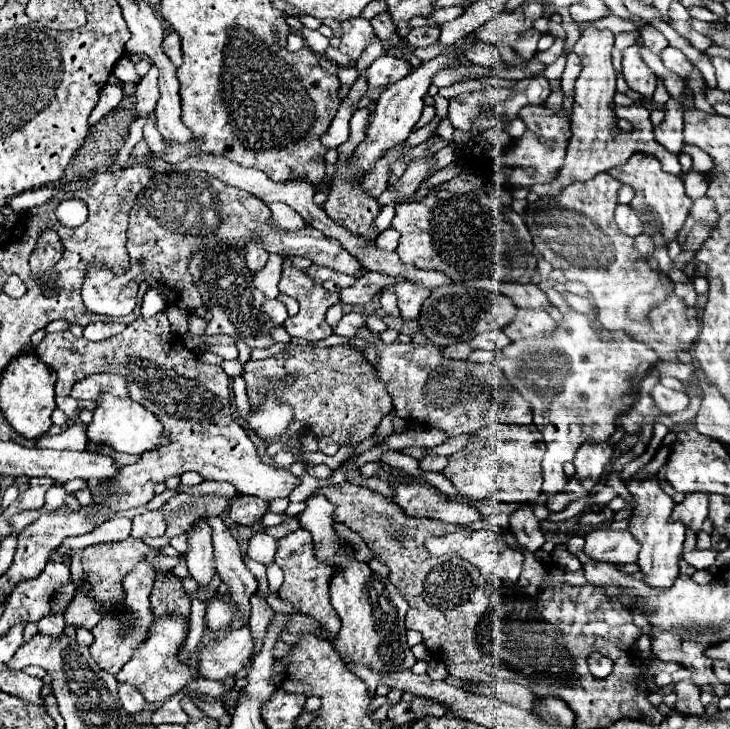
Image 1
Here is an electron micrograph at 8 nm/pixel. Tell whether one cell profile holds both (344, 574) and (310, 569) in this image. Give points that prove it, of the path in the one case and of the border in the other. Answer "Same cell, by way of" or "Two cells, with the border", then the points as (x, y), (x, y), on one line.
Two cells, with the border (305, 530), (309, 531), (311, 537), (313, 537), (314, 558), (317, 558), (318, 562), (326, 563), (326, 566), (330, 567), (330, 602), (337, 613)

